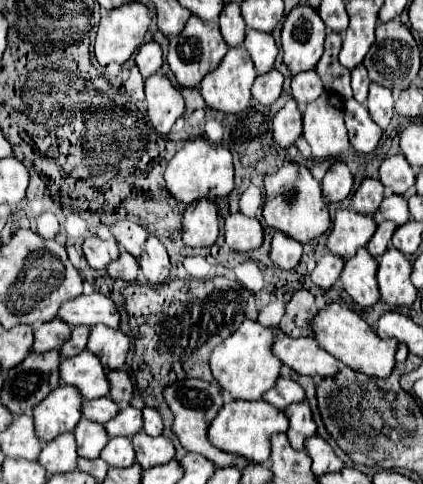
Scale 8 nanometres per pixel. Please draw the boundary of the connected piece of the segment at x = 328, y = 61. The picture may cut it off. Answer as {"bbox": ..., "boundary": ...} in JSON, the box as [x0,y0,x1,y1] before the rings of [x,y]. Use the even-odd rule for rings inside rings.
{"bbox":[316,33,352,97],"boundary":[[[328,33],[326,43],[324,43],[324,55],[320,57],[316,65],[316,73],[320,75],[324,89],[338,93],[342,97],[352,97],[352,87],[350,87],[350,71],[344,69],[338,63],[338,53],[340,53],[340,33]]]}

